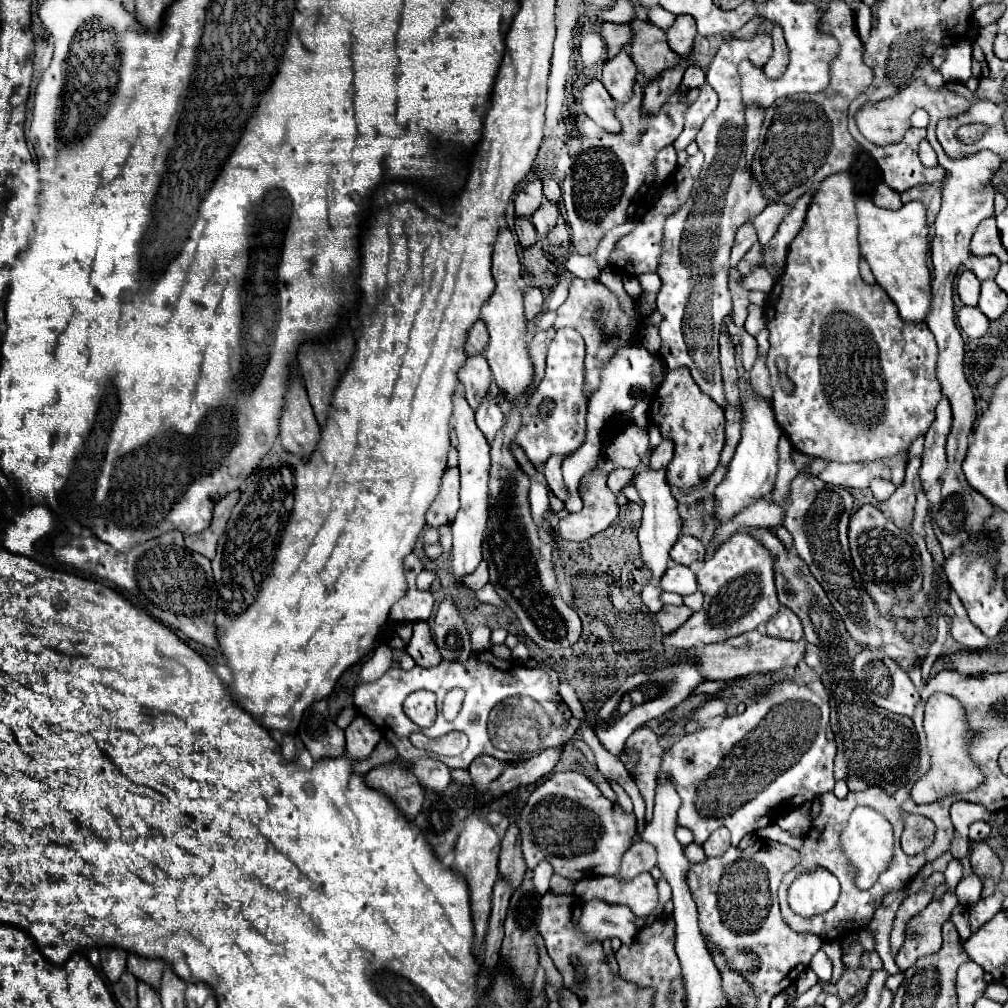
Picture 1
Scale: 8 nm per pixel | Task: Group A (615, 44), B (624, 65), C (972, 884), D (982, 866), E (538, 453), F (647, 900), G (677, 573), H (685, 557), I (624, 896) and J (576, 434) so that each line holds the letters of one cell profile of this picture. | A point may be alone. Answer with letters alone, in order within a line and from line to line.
A
B
C
D
E J
F I
G
H

